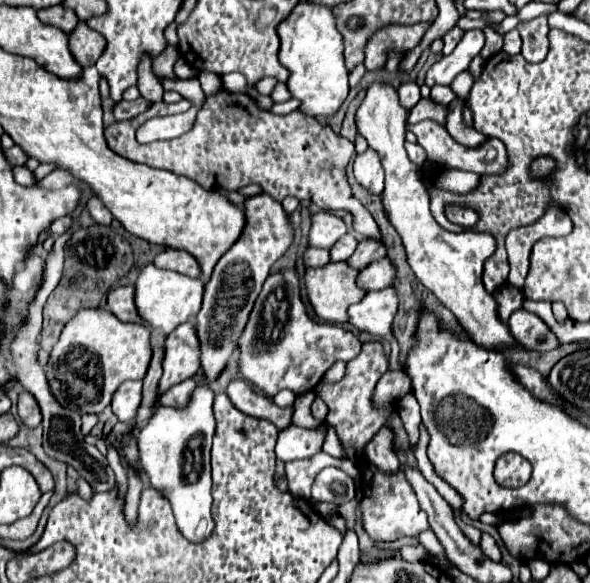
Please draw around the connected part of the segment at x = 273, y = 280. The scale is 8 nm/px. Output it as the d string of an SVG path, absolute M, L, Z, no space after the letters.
M296 268L282 274L270 274L254 304L246 330L240 338L240 372L270 398L288 388L296 396L314 390L326 370L342 360L348 362L360 354L360 340L342 326L316 322L308 316L300 298L300 282Z

